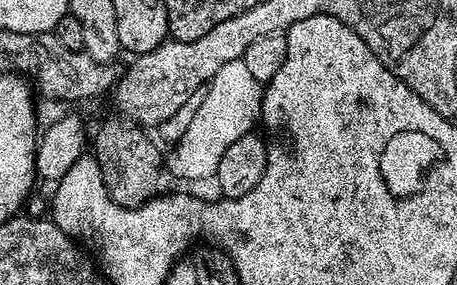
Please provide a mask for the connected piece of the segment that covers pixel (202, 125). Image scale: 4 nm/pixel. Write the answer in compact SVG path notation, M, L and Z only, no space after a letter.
M234 59L217 70L208 84L207 97L195 113L192 123L166 159L165 166L181 180L203 180L215 176L225 150L237 139L248 135L257 124L263 104L263 86L246 69L243 59Z

